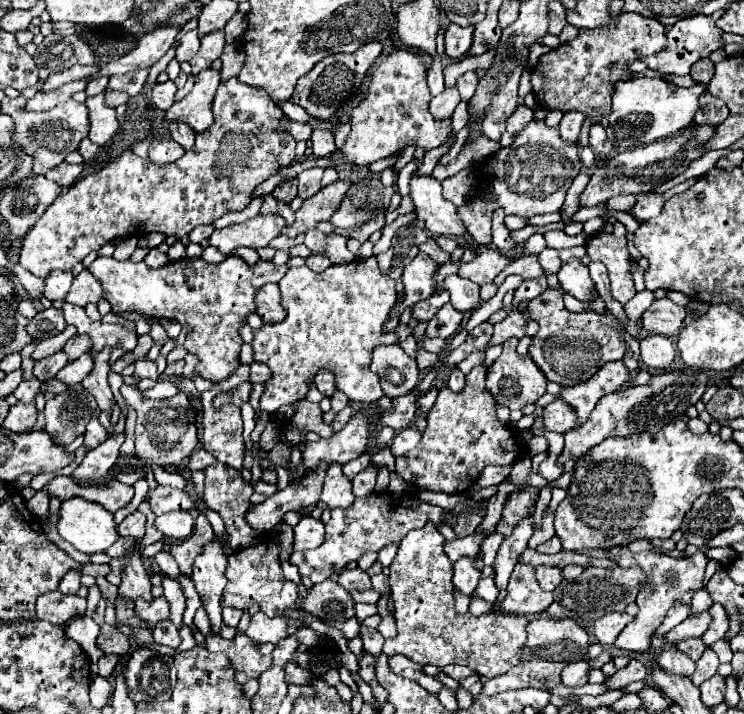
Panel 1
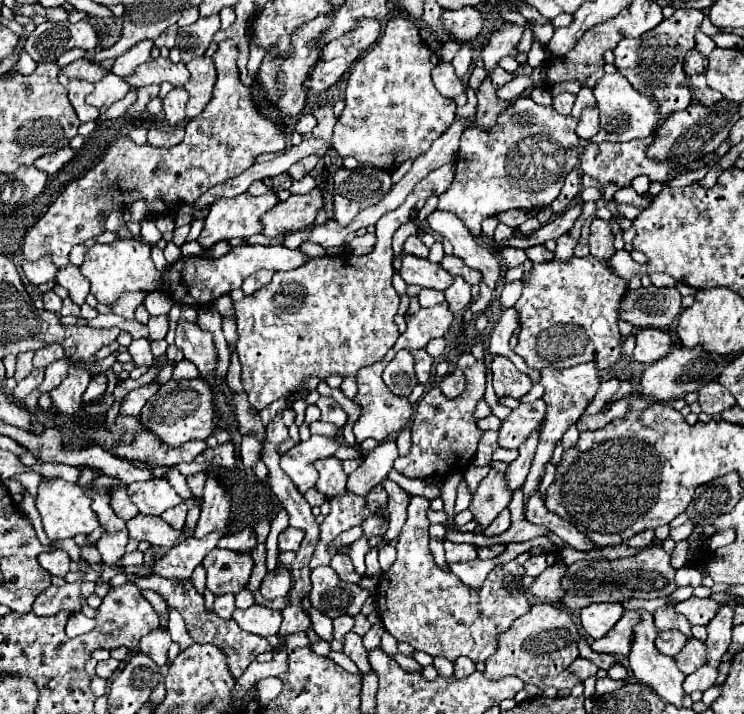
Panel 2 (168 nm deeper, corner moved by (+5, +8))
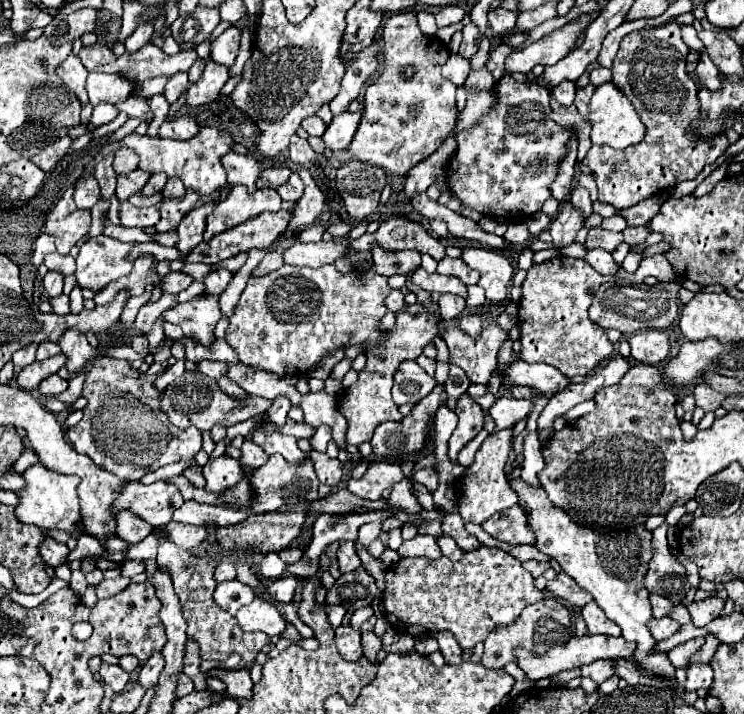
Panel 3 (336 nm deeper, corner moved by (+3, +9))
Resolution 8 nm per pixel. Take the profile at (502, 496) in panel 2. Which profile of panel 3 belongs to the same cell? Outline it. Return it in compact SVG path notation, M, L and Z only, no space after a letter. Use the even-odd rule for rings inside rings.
M513 427L491 433L481 449L475 455L475 461L469 465L467 473L463 477L459 477L459 483L463 485L463 493L457 497L457 505L459 505L459 515L463 517L463 521L471 521L471 523L485 523L493 513L503 511L507 507L517 505L517 495L513 493L513 489L509 489L509 481L505 477L505 463L509 459L509 449L511 449L511 439L513 439Z

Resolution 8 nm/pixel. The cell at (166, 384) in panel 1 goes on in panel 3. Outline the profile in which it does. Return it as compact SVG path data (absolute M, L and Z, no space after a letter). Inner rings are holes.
M199 361L197 363L197 371L215 379L215 377L221 377L221 373L227 371L227 363L221 363L221 361Z

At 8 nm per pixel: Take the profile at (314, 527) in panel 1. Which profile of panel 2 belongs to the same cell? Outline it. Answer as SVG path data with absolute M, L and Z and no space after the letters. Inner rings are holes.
M289 526L285 532L279 534L279 552L287 552L287 550L297 552L301 540L303 540L303 534L299 534L299 530Z

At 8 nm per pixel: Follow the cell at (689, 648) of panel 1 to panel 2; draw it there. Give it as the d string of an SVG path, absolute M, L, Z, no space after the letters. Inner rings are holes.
M661 606L661 608L657 608L655 610L655 626L659 628L659 630L671 630L671 628L675 628L675 630L681 630L683 634L687 634L687 636L691 636L691 624L687 622L687 618L683 618L681 614L677 614L675 610L673 610L673 606Z

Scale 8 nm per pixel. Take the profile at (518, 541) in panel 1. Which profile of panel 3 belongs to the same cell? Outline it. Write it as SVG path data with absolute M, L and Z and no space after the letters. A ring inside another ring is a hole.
M515 361L511 363L503 375L507 375L511 385L527 385L533 387L541 395L553 395L569 387L571 379L563 377L559 369L551 369L551 365L545 363L525 363Z

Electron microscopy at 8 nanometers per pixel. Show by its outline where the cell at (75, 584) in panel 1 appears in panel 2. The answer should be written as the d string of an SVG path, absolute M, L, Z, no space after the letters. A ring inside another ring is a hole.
M49 550L39 554L39 564L53 576L65 576L69 572L69 556L63 550Z

